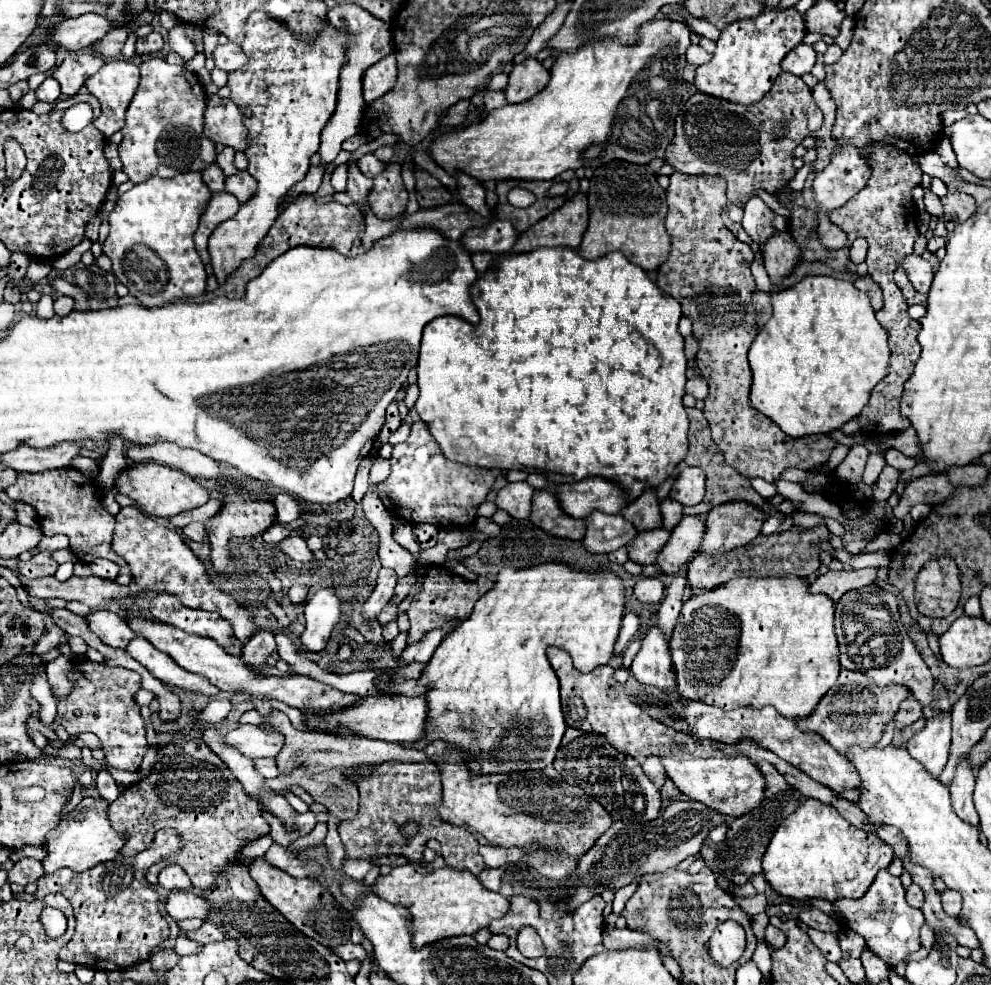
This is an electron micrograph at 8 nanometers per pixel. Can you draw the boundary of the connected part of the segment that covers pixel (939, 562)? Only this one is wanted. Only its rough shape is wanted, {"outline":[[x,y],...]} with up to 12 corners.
{"outline":[[951,558],[929,560],[915,580],[923,616],[947,618],[961,598]]}

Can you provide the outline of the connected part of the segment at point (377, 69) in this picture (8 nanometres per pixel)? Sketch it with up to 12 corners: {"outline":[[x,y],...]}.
{"outline":[[390,53],[365,71],[367,104],[395,86],[397,63]]}

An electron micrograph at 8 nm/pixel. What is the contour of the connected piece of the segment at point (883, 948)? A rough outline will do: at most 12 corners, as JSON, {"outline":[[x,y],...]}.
{"outline":[[881,870],[863,898],[833,902],[887,966],[921,948],[921,910]]}

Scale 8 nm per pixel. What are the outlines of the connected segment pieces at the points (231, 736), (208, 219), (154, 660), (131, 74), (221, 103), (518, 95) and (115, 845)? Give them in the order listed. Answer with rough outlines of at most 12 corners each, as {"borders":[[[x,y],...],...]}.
{"borders":[[[239,724],[225,736],[251,760],[275,758],[283,734],[267,728]],[[213,194],[199,220],[195,246],[209,264],[207,240],[219,222],[239,210],[235,196]],[[143,636],[127,652],[159,682],[215,696],[219,688],[183,670]],[[109,60],[85,88],[101,102],[103,136],[123,128],[139,68]],[[207,96],[205,136],[247,150],[243,114],[231,98]],[[535,58],[513,66],[505,96],[525,102],[549,84],[549,72]],[[83,798],[47,834],[45,874],[85,872],[125,840],[107,802]]]}

